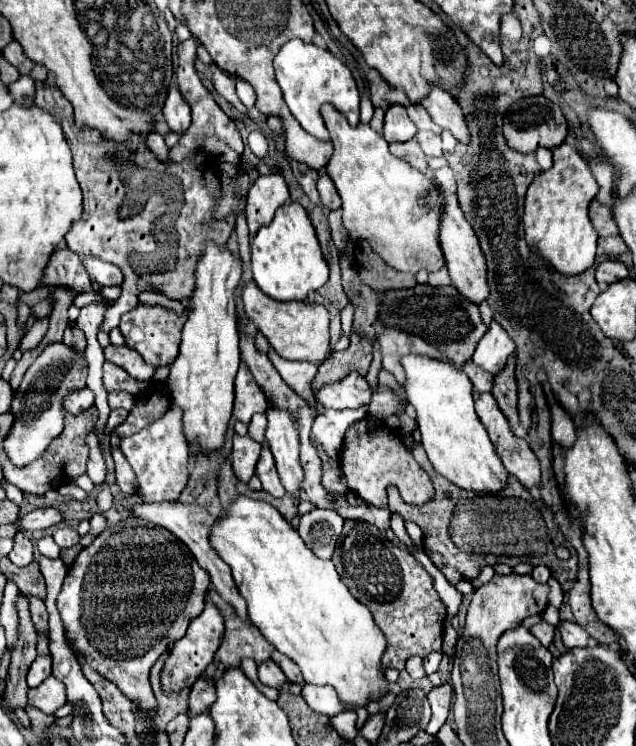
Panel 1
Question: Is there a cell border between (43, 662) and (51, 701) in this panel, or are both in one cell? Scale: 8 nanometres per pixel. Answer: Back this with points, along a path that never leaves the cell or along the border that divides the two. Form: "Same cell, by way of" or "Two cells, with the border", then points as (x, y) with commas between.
Two cells, with the border (29, 688), (39, 686), (46, 678), (48, 678), (48, 676), (52, 675)

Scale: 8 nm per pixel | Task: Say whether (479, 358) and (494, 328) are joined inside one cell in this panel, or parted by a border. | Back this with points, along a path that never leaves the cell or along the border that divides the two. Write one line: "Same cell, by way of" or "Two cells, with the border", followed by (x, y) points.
Same cell, by way of (490, 343)

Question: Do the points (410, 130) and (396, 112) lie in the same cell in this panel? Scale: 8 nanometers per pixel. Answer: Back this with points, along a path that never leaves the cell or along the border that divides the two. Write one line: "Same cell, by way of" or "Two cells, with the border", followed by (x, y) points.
Same cell, by way of (404, 121)

